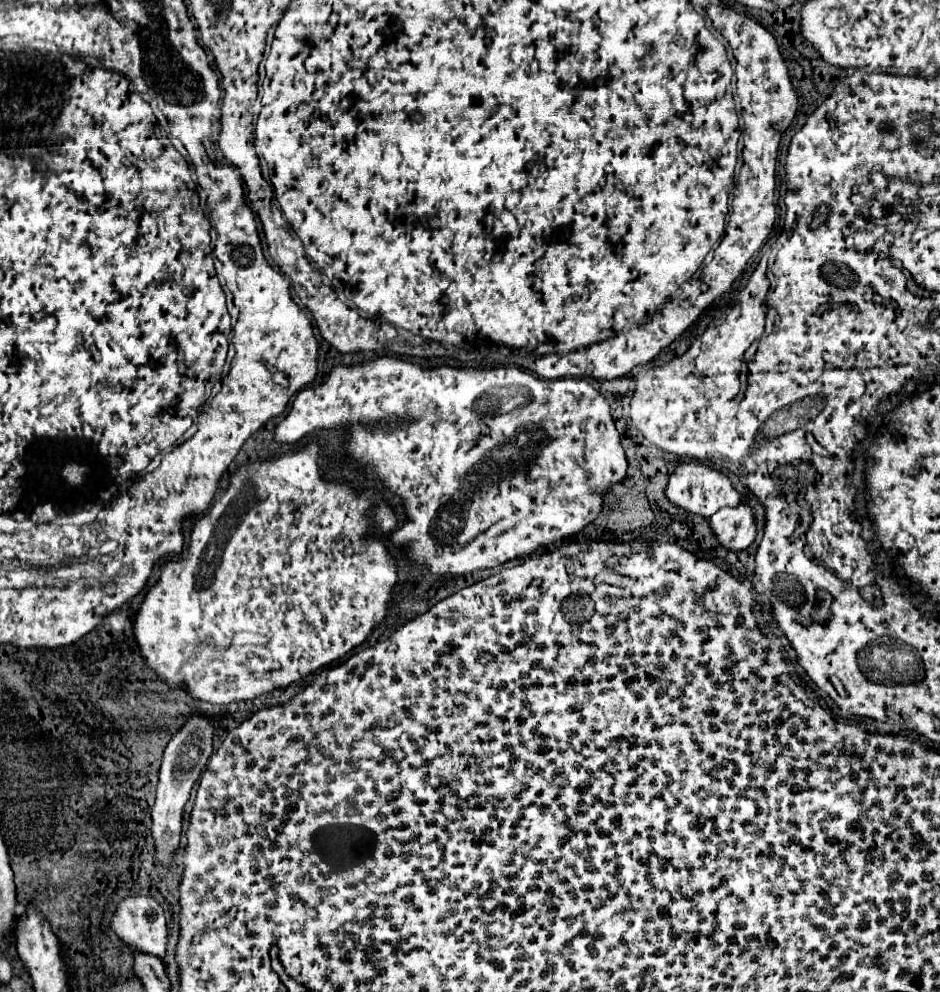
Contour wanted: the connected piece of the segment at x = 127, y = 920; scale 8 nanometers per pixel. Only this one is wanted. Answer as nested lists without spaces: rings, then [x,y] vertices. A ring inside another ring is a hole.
[[[133,896],[121,902],[111,918],[111,928],[135,950],[165,960],[167,920],[163,908],[153,898]]]

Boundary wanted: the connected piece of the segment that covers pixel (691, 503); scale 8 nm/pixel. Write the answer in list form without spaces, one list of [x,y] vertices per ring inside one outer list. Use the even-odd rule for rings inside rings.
[[[683,462],[677,466],[677,470],[671,474],[669,486],[667,486],[667,498],[681,506],[683,510],[691,512],[691,514],[701,514],[705,518],[713,516],[717,510],[725,508],[725,506],[735,506],[741,502],[741,494],[733,488],[731,480],[719,472],[713,470],[701,462]]]

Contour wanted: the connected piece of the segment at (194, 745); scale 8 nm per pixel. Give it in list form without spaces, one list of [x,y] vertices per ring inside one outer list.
[[[191,716],[189,722],[169,740],[169,744],[165,748],[161,770],[159,770],[159,784],[157,784],[157,792],[155,792],[155,804],[151,808],[151,820],[153,820],[151,836],[155,842],[155,858],[163,866],[173,866],[175,852],[177,852],[179,840],[181,840],[183,810],[185,810],[185,804],[189,802],[189,794],[191,794],[195,780],[203,772],[203,768],[211,756],[211,750],[213,750],[211,744],[213,744],[211,720],[203,718],[203,716]]]

